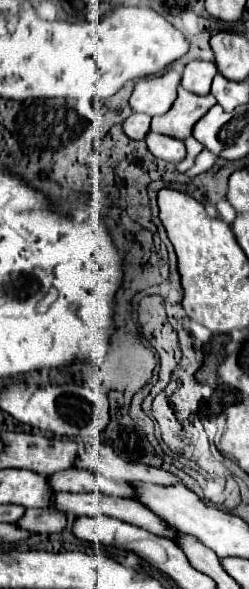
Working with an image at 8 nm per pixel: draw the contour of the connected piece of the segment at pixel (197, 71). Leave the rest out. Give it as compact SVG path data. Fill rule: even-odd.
M190 61L182 73L182 87L192 93L206 95L216 73L218 69L214 61Z

